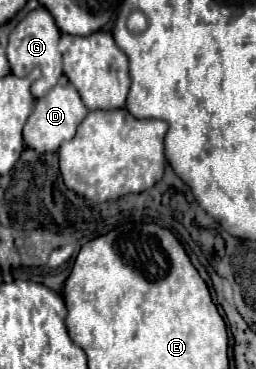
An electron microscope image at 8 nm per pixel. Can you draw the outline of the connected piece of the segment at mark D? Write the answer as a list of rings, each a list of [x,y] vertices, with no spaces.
[[[61,76],[57,86],[43,98],[37,100],[35,110],[31,112],[27,126],[23,128],[23,140],[25,146],[31,146],[33,150],[39,150],[41,154],[45,152],[57,152],[61,142],[71,140],[75,136],[77,126],[81,124],[81,120],[87,116],[87,106],[83,104],[79,92],[75,90],[75,86],[69,82],[67,76]]]

